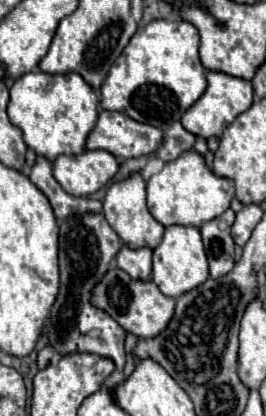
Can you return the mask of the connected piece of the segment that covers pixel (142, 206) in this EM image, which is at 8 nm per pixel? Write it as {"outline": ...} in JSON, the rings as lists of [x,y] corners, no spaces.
{"outline":[[[132,175],[122,183],[114,183],[106,197],[104,197],[104,217],[110,223],[110,227],[118,233],[118,237],[122,239],[124,245],[128,245],[130,249],[140,249],[140,247],[148,247],[148,249],[156,249],[156,245],[160,245],[160,237],[164,237],[164,227],[150,215],[148,207],[146,207],[146,183],[142,179],[142,175]]]}

